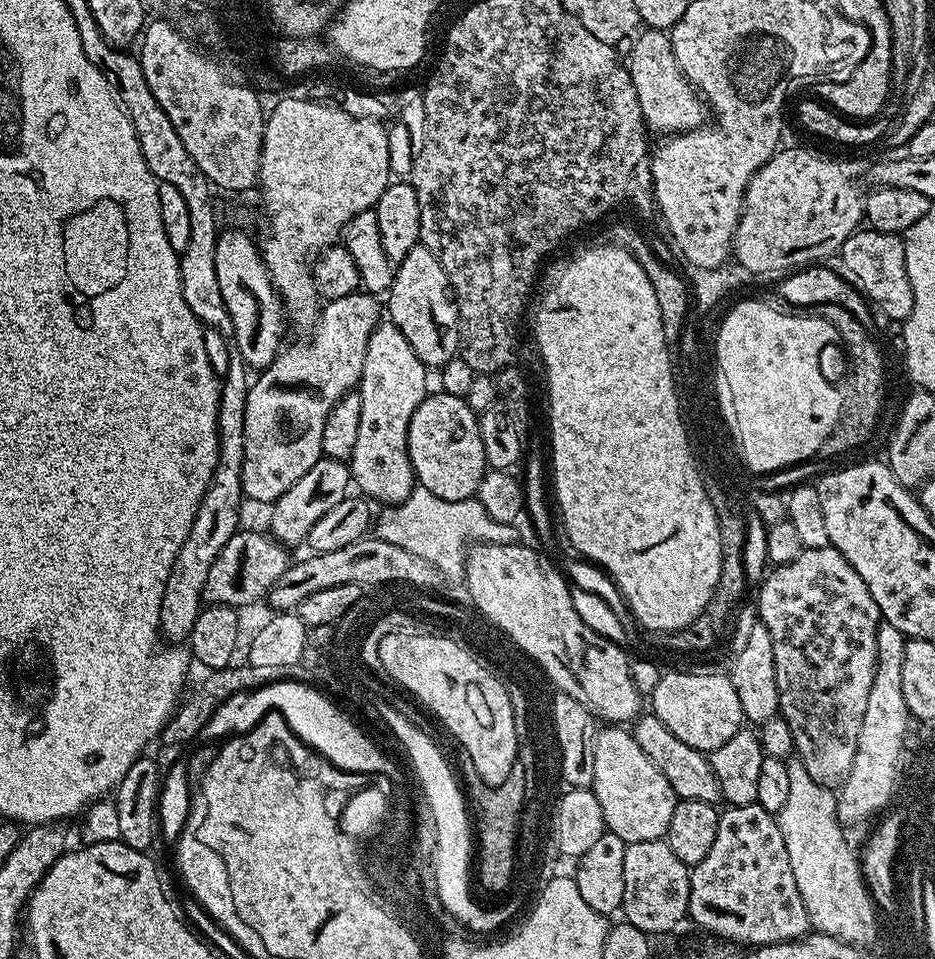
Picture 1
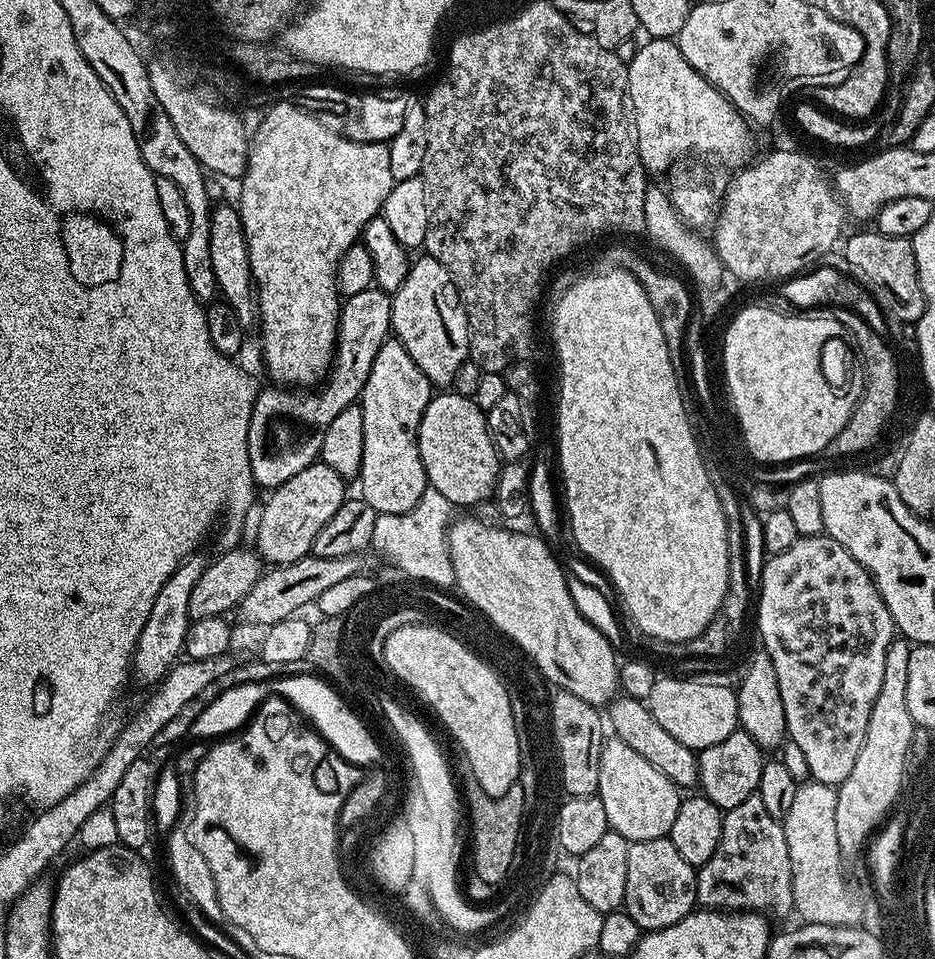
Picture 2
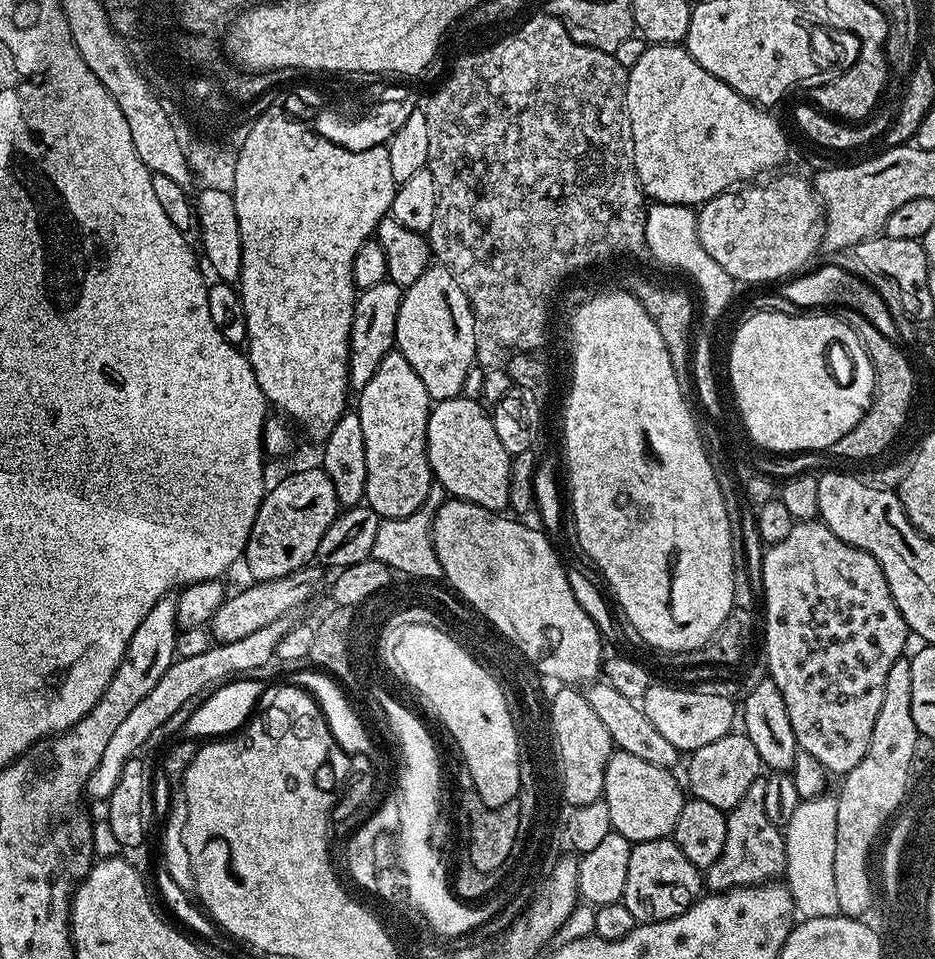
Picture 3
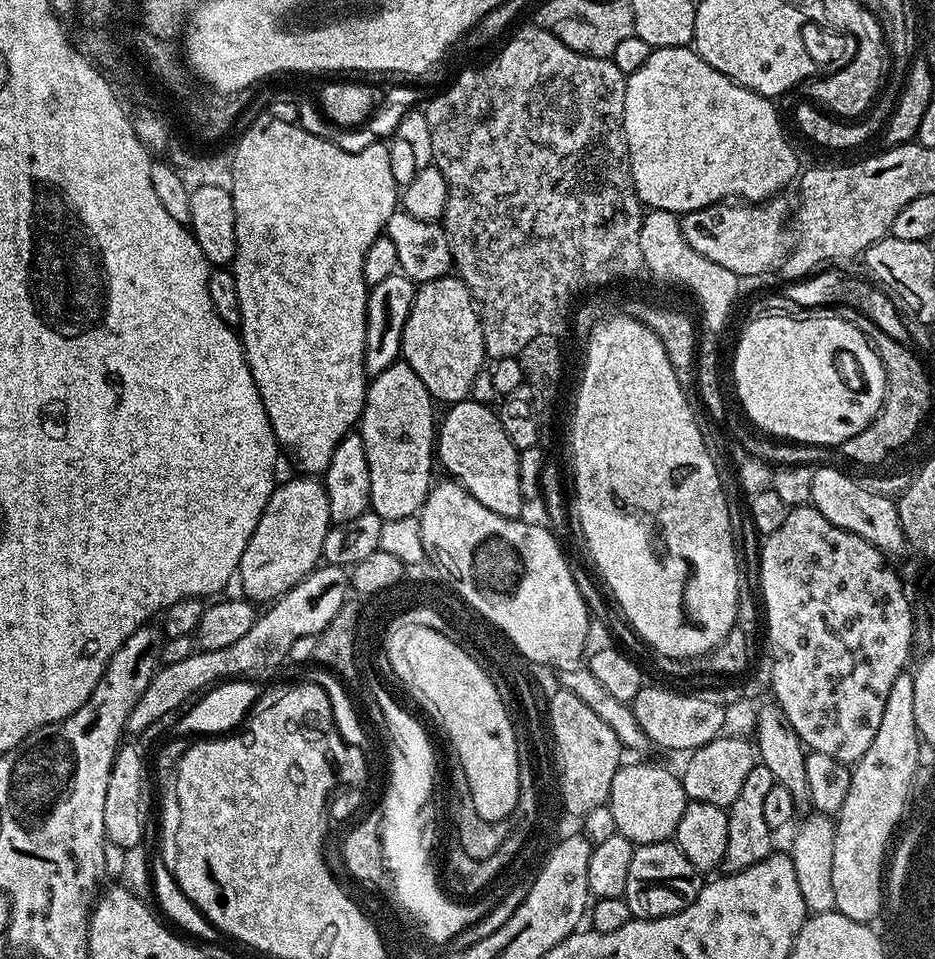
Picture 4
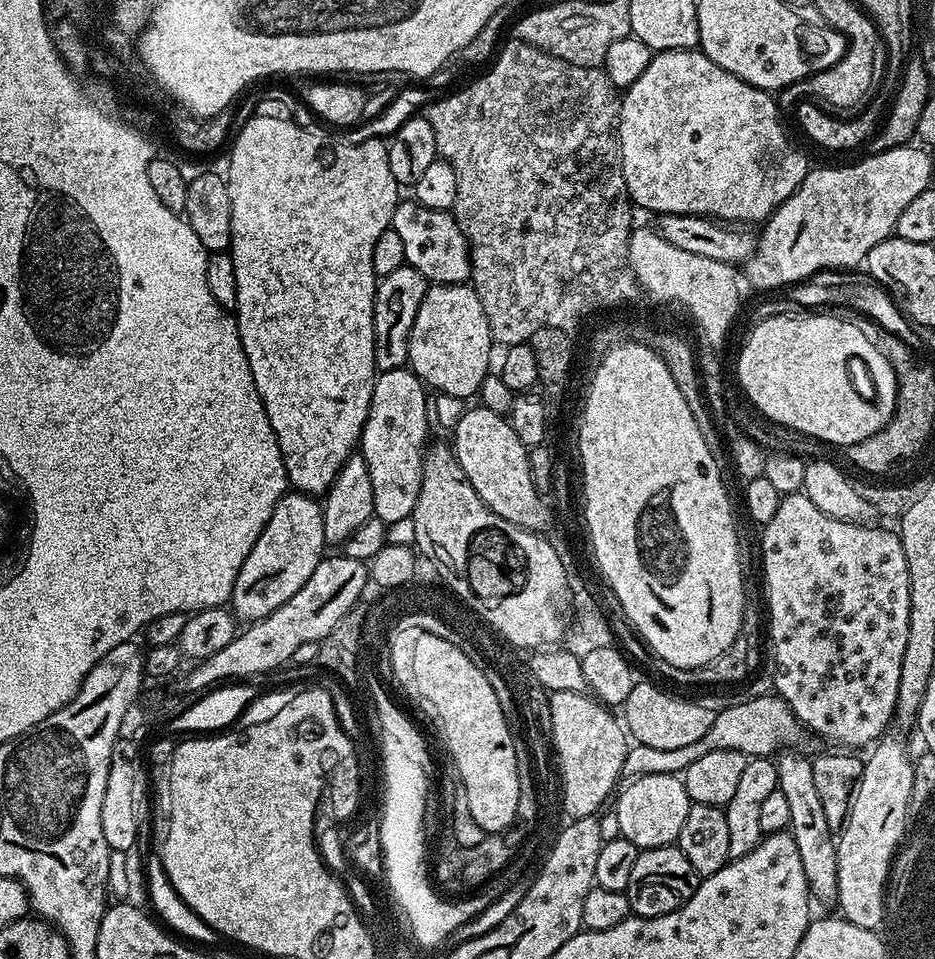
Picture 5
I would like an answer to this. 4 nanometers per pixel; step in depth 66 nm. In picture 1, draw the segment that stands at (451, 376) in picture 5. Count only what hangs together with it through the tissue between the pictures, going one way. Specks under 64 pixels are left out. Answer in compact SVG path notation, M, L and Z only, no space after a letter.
M418 246L410 250L406 258L399 260L386 299L387 319L398 326L398 330L402 330L406 342L414 346L414 354L418 354L425 368L440 370L458 356L462 348L460 312L456 308L456 298L446 270L430 249Z

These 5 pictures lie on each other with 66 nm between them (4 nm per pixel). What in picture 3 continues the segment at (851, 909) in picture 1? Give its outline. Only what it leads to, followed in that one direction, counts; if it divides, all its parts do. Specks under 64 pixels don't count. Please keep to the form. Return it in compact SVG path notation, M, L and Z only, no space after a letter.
M832 794L801 799L794 816L782 828L786 846L783 879L792 895L793 909L803 919L834 916L840 912L838 890L834 887L834 846L837 830L838 806L836 796Z

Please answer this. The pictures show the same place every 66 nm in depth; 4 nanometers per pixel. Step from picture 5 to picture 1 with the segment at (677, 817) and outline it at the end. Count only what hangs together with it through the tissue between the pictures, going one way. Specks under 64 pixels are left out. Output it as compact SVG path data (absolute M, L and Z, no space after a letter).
M604 726L597 731L591 790L598 798L598 806L602 806L605 829L618 834L625 844L664 840L667 837L678 797L658 766L642 754L627 727Z

